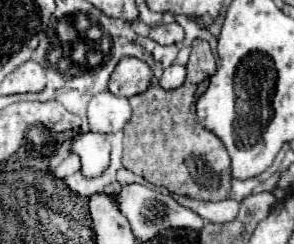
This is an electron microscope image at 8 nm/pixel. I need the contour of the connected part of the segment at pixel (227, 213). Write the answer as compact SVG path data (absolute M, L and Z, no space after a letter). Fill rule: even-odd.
M173 195L174 199L183 207L195 211L199 217L203 217L209 223L227 223L233 221L237 217L239 211L239 203L233 199L225 199L225 201L197 201L197 199L187 199L185 196Z

